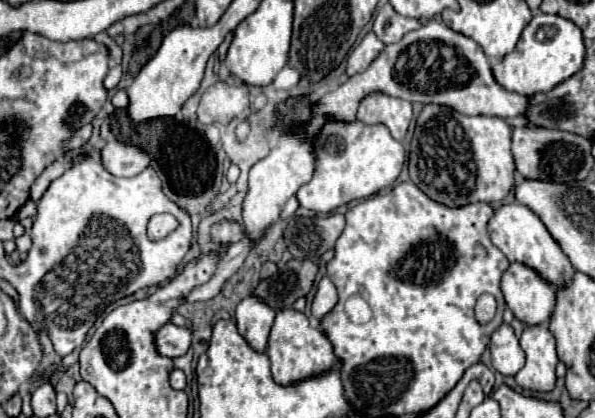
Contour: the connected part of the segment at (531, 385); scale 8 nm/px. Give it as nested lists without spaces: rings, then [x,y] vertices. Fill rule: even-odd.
[[[547,323],[527,325],[519,337],[519,343],[527,355],[527,361],[515,375],[517,383],[531,391],[551,391],[555,387],[555,365],[559,359],[555,337],[547,329]]]

